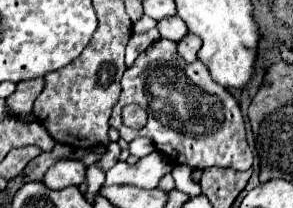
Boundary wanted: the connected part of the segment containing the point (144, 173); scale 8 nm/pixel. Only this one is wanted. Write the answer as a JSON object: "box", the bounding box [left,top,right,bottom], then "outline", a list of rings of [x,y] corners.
{"box":[102,151,174,189],"outline":[[[152,151],[150,155],[142,157],[136,165],[128,165],[124,161],[118,161],[110,171],[106,171],[106,181],[102,187],[110,187],[114,183],[130,183],[142,189],[154,189],[162,175],[170,173],[174,163],[166,155],[160,155],[160,151]]]}

